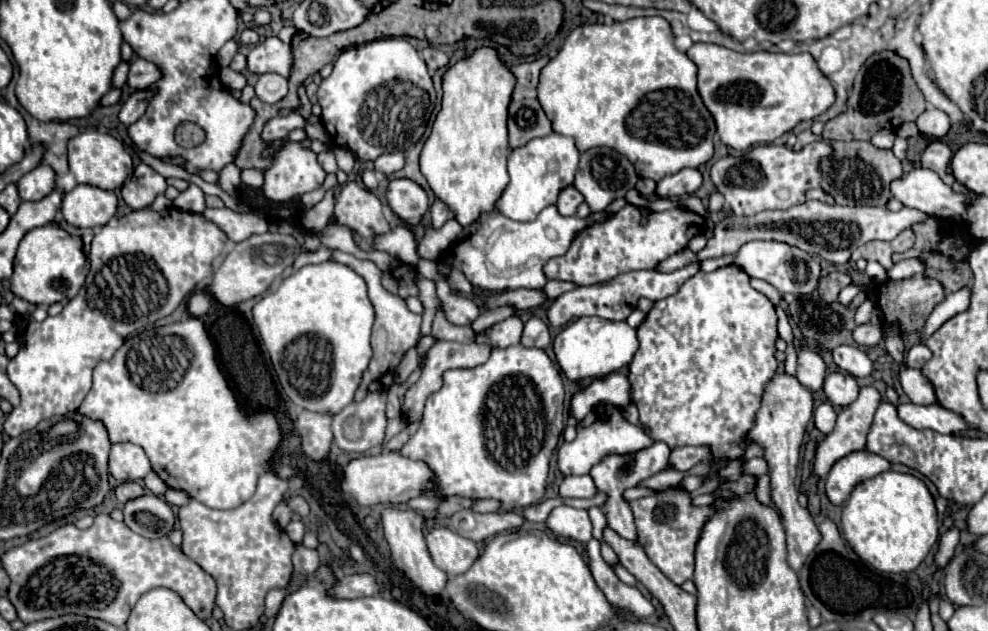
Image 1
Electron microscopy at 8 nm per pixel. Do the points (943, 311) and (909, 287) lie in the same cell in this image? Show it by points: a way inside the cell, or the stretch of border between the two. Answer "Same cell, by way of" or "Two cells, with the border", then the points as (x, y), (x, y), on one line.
Two cells, with the border (921, 333), (926, 320), (928, 320), (928, 316), (946, 298), (947, 293)

